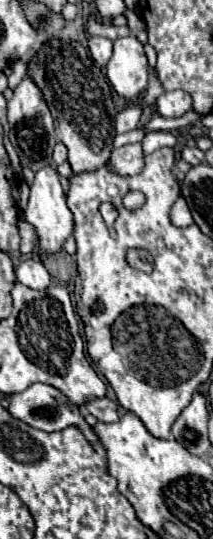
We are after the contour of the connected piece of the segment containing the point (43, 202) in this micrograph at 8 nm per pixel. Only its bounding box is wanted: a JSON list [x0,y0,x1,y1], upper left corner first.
[25,167,75,255]

